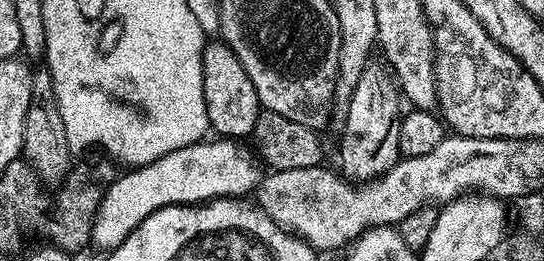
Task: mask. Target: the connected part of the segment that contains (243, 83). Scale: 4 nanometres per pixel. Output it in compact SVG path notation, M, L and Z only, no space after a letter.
M225 41L207 42L202 49L202 80L204 81L204 101L210 127L219 136L241 140L241 135L250 137L260 112L258 94L244 69L240 57L232 53Z

